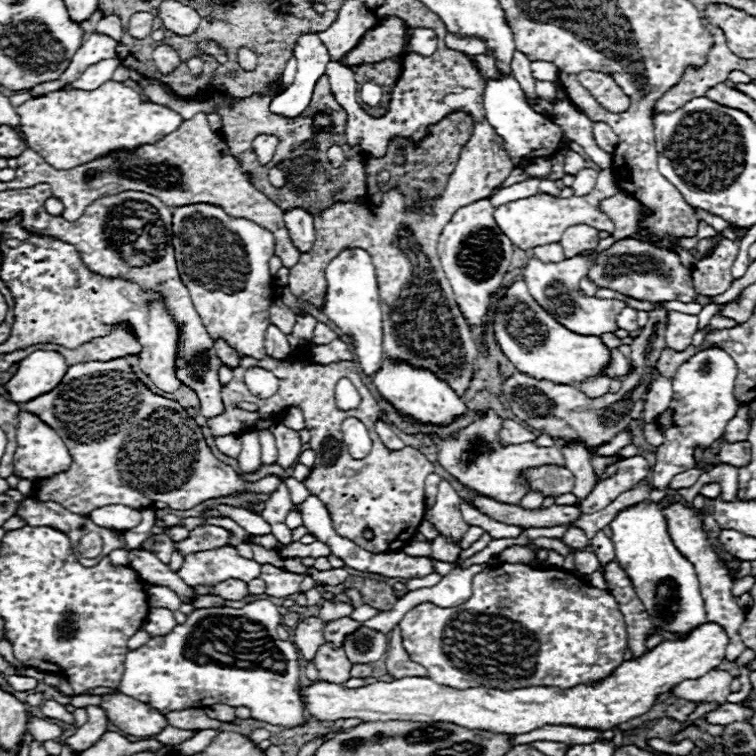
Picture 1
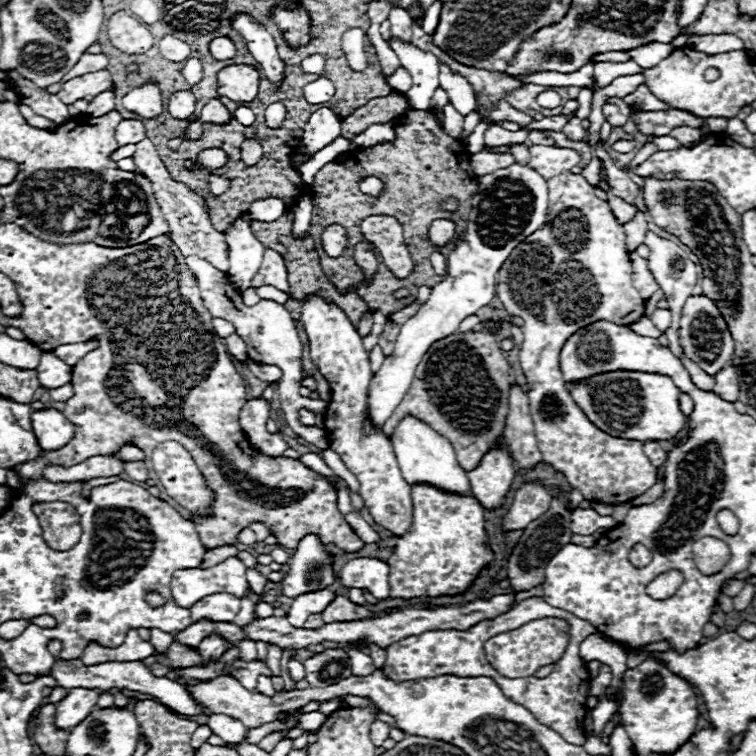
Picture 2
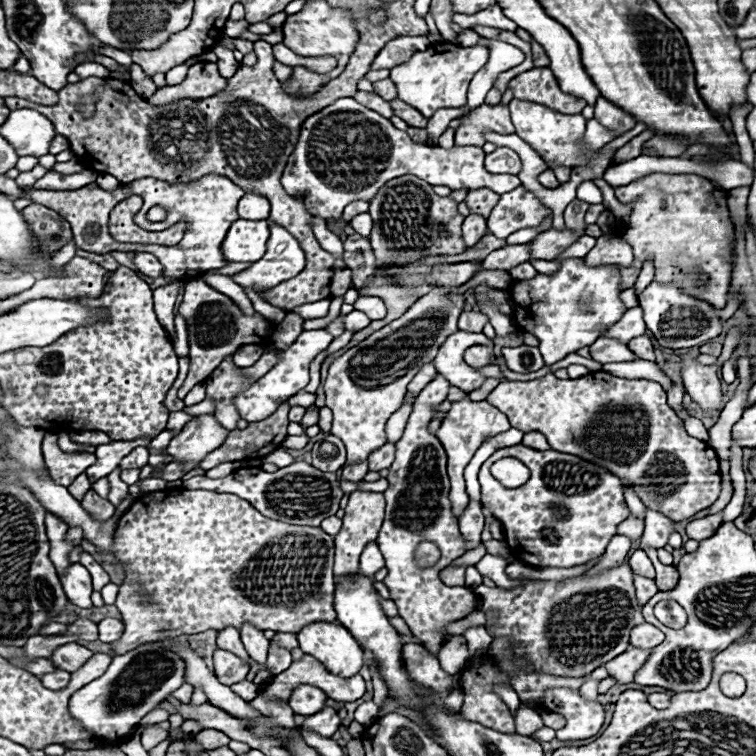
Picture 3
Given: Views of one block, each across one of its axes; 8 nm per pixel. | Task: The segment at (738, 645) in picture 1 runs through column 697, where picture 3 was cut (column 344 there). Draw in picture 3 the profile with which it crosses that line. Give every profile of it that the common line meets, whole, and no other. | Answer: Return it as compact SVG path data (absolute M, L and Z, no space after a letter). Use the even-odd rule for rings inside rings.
M352 492L342 518L342 530L334 536L336 542L336 564L334 564L334 576L340 578L344 574L358 572L358 558L368 542L374 542L380 530L380 524L384 520L384 496L380 492Z

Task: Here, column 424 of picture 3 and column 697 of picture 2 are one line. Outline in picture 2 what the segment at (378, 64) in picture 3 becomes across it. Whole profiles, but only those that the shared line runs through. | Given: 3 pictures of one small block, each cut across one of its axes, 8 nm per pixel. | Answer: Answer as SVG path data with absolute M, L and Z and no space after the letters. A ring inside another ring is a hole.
M704 34L704 36L692 36L688 46L698 48L706 54L722 54L732 50L744 50L744 42L734 34Z

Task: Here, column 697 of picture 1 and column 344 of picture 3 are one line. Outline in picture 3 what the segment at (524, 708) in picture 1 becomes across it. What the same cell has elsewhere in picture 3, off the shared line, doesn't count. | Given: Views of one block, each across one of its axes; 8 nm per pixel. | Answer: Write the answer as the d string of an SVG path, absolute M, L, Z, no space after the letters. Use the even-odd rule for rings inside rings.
M338 622L308 624L296 636L302 652L314 656L318 662L326 666L328 672L336 676L350 678L358 674L364 664L362 648Z

